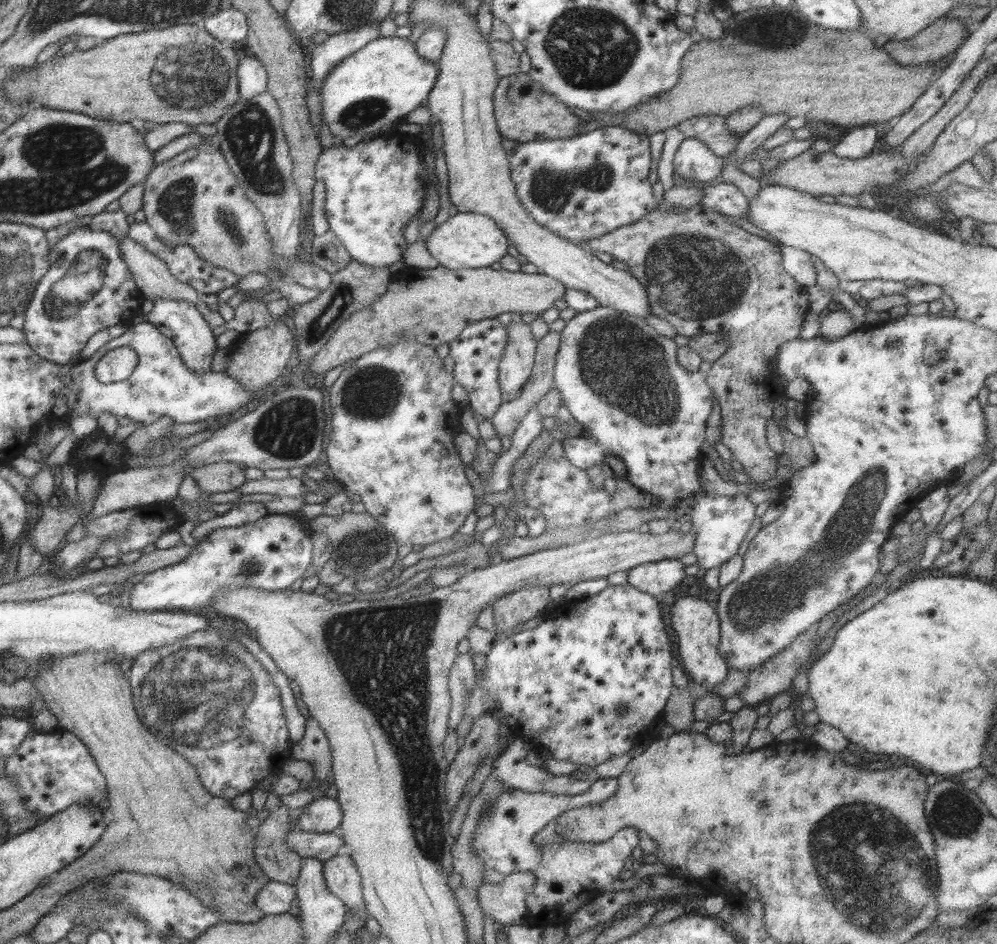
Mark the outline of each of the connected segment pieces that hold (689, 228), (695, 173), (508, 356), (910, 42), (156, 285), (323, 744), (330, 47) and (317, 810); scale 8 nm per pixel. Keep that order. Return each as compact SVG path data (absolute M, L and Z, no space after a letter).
M699 203L690 207L687 212L683 214L676 214L675 212L660 212L660 210L653 210L648 214L645 214L644 218L637 220L635 223L619 226L619 228L609 232L607 234L601 234L597 238L591 238L591 240L585 240L582 245L589 251L605 252L609 254L613 259L623 262L627 266L627 271L635 277L641 286L645 287L647 291L647 305L649 305L649 312L660 320L667 321L673 328L677 335L692 337L703 333L725 333L727 339L729 339L729 349L717 360L710 363L710 368L707 372L703 373L705 376L705 382L711 391L711 396L714 404L717 404L720 412L720 435L721 444L724 444L729 449L733 459L741 463L743 471L747 473L749 481L747 486L744 486L745 490L752 489L754 484L771 484L773 478L775 478L775 469L777 469L777 456L773 452L765 440L765 422L770 418L774 419L774 409L778 404L777 400L785 396L785 387L781 384L781 376L775 372L775 357L781 347L781 344L789 342L790 340L799 338L799 327L801 327L801 321L805 317L805 313L808 310L808 296L805 292L806 287L797 283L791 275L787 274L783 270L782 254L780 247L749 232L743 228L729 222L727 218L722 218L720 213L714 212L710 209L704 209Z
M684 138L672 160L674 172L698 183L717 181L723 169L723 157L717 156L697 138Z
M513 319L506 326L507 340L497 377L501 402L509 402L521 394L534 365L537 342L527 323Z
M941 16L907 39L888 40L883 51L896 64L918 66L934 63L953 52L969 36L974 26L963 25L957 17Z
M129 236L117 237L117 241L123 261L143 298L151 301L155 298L173 298L197 304L199 295L196 290L175 279L168 271L167 265L159 258L149 254L141 244L133 242Z
M307 716L303 736L290 748L291 758L307 761L312 766L317 782L327 782L325 777L331 773L331 750L327 739L313 716Z
M365 24L359 28L353 28L349 32L330 34L320 44L310 45L311 51L307 51L311 78L309 81L314 86L321 85L325 76L343 61L345 56L353 54L365 46L367 42L379 36L379 24Z
M320 797L311 800L297 819L292 821L293 829L313 833L329 833L337 828L342 818L337 799Z

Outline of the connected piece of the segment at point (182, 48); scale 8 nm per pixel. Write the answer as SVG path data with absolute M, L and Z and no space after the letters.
M179 24L161 30L120 34L88 50L74 49L63 56L53 56L41 65L24 67L23 73L4 85L4 92L14 104L27 102L29 106L77 112L96 120L129 123L131 119L139 119L154 122L155 126L170 122L193 127L213 125L240 98L237 66L237 54L229 43L213 38L200 24Z

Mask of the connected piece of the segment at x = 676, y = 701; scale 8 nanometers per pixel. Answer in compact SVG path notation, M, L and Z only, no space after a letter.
M673 686L671 696L663 706L662 714L664 715L665 725L671 726L677 733L689 733L690 730L687 728L694 722L694 699L689 694L688 689L677 689Z

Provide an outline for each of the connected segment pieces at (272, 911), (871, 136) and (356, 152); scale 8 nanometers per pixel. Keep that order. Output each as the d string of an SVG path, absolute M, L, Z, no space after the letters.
M270 880L253 896L253 901L263 914L278 915L292 912L295 898L295 885Z
M871 125L850 128L841 140L836 141L831 152L839 157L861 158L869 155L877 144L877 130Z
M414 129L405 140L401 134L393 132L391 136L379 134L377 137L361 140L353 148L344 148L335 144L328 150L322 150L315 162L315 180L322 180L325 188L325 218L328 229L337 235L349 256L361 264L374 267L387 267L401 260L403 250L408 246L403 239L403 228L422 208L426 200L427 169L419 160L419 152L424 142Z

